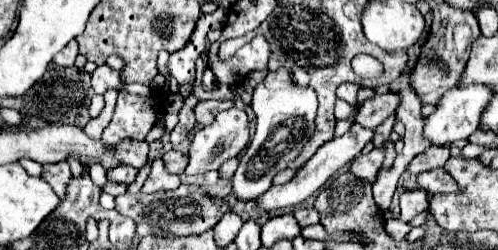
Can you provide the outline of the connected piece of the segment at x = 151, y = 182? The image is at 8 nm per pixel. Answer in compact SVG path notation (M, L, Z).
M154 160L142 190L146 194L152 194L156 190L172 190L172 188L178 188L178 186L180 186L180 178L174 176L174 174L168 174L162 160Z

